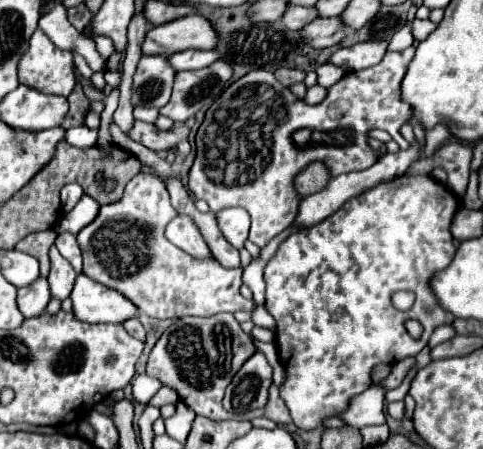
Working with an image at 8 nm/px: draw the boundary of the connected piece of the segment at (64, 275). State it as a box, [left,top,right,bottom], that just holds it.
[49,245,77,299]

